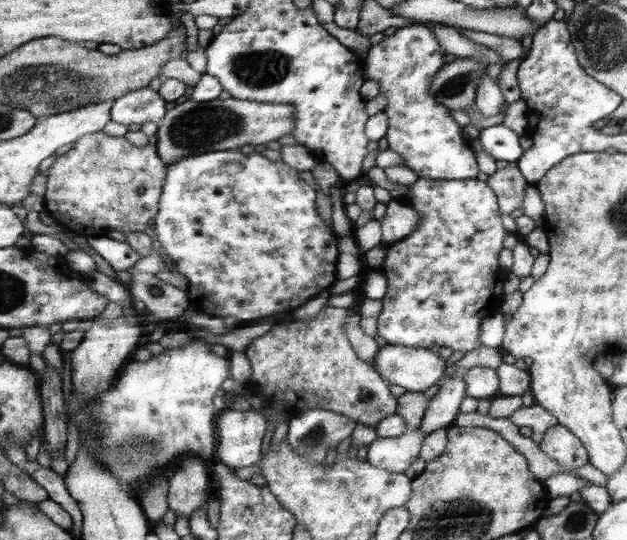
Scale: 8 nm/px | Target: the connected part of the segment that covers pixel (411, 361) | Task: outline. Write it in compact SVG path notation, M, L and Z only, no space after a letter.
M386 345L380 347L373 356L374 370L389 384L402 386L407 392L421 392L437 384L445 372L446 360L428 348L407 347L404 345Z

